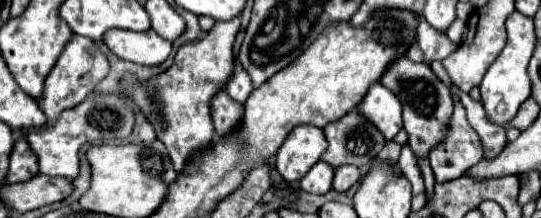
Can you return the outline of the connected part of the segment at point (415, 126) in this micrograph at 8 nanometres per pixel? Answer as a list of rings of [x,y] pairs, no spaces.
[[[402,58],[394,62],[380,80],[382,86],[392,90],[400,102],[404,104],[404,130],[408,132],[408,144],[418,158],[428,158],[430,150],[434,150],[446,138],[450,128],[450,118],[454,110],[454,102],[446,84],[442,84],[428,64],[412,62],[410,58]]]

